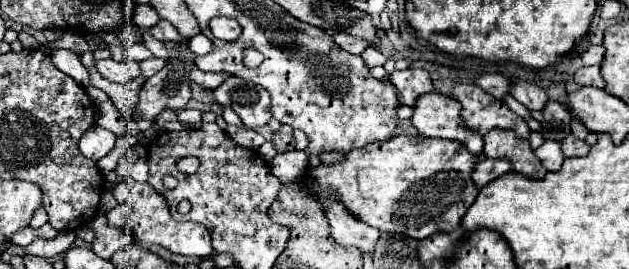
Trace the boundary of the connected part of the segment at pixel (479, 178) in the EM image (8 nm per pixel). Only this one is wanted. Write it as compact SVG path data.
M481 158L475 168L473 168L473 182L483 188L487 186L491 180L503 176L509 172L509 162L489 162L489 158Z

